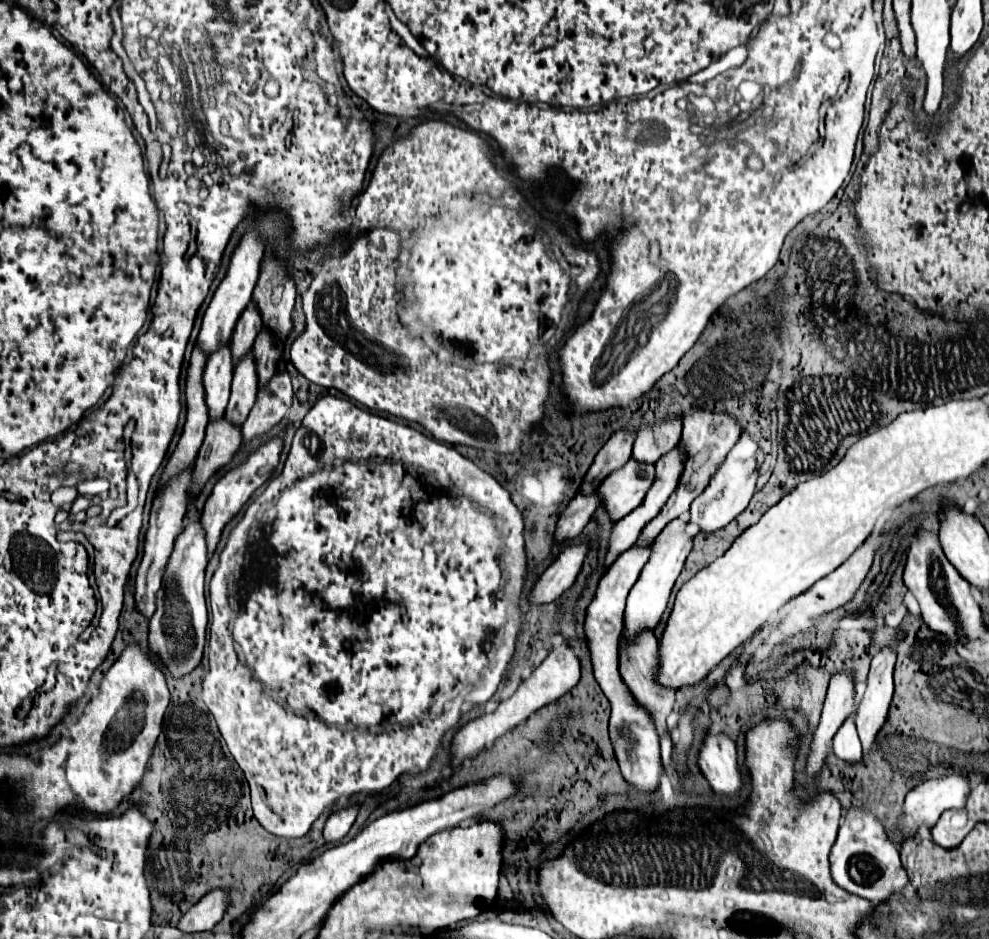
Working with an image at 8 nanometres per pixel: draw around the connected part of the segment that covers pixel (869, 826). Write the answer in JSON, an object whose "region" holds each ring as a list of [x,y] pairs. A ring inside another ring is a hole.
{"region":[[[851,808],[845,814],[829,860],[831,876],[841,888],[873,902],[889,900],[889,896],[901,892],[901,888],[905,888],[905,884],[909,882],[897,846],[889,840],[881,822],[863,808]]]}

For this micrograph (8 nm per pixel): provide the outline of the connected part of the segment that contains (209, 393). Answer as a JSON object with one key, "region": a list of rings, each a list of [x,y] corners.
{"region":[[[227,342],[221,348],[217,348],[213,356],[209,356],[203,374],[209,418],[219,418],[225,412],[229,400],[231,376],[233,376],[233,354],[229,352],[229,342]]]}

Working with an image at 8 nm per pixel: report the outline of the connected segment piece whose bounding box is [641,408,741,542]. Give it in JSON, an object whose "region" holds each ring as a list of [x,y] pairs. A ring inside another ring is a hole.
{"region":[[[689,408],[689,416],[685,416],[685,420],[683,420],[683,436],[681,436],[683,446],[689,452],[683,476],[679,480],[677,490],[673,492],[673,496],[663,506],[663,510],[643,528],[643,532],[641,532],[641,540],[643,542],[653,540],[665,528],[665,524],[669,524],[671,520],[675,520],[681,514],[689,512],[691,502],[705,490],[705,486],[709,484],[709,478],[713,476],[717,464],[721,464],[721,460],[727,456],[729,448],[737,442],[739,434],[741,434],[741,426],[739,426],[739,422],[733,416],[729,416],[725,412],[709,412],[709,410]]]}

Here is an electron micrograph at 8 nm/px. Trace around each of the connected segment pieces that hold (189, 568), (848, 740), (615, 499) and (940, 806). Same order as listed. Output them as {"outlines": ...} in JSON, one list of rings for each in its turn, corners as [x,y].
{"outlines":[[[[191,520],[177,536],[171,558],[163,570],[163,584],[157,592],[157,610],[149,622],[149,648],[159,656],[163,668],[183,676],[199,666],[205,646],[207,606],[203,596],[207,568],[207,540],[201,520]]],[[[845,720],[841,730],[833,738],[833,752],[845,764],[859,764],[861,762],[861,742],[851,720]]],[[[627,460],[625,468],[613,472],[599,486],[603,504],[607,506],[611,520],[621,520],[631,510],[635,510],[647,496],[655,480],[655,464]]],[[[961,776],[925,780],[913,788],[903,804],[897,828],[903,834],[915,834],[921,826],[933,828],[947,808],[961,808],[969,794],[969,784]]]]}

